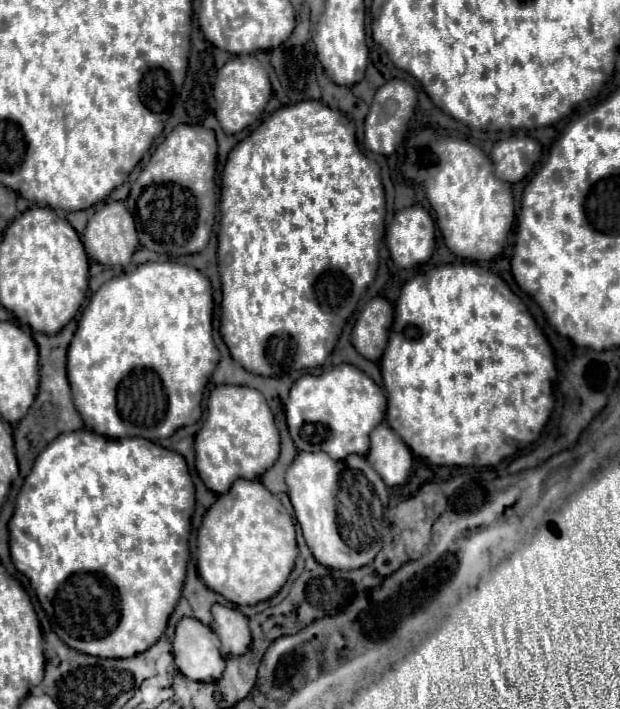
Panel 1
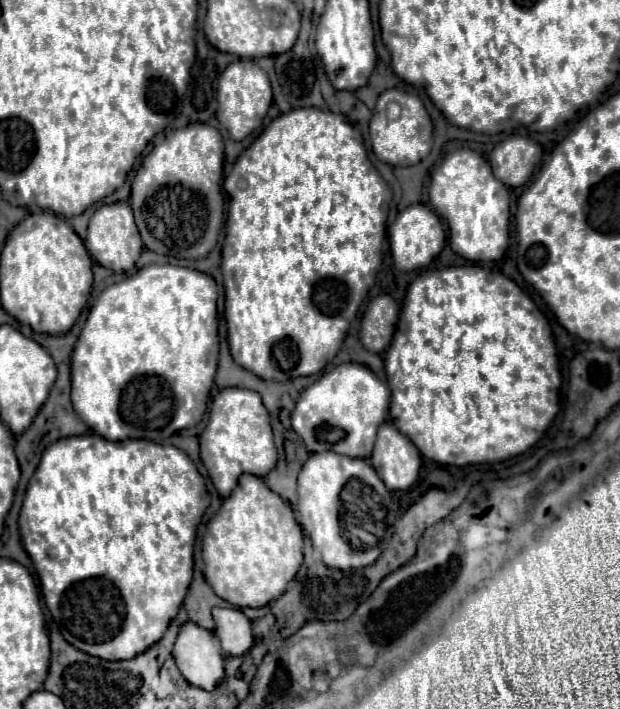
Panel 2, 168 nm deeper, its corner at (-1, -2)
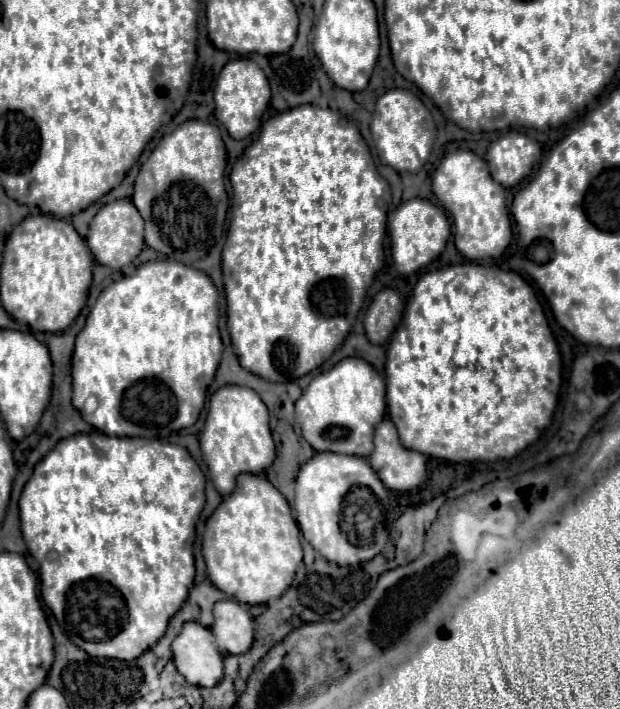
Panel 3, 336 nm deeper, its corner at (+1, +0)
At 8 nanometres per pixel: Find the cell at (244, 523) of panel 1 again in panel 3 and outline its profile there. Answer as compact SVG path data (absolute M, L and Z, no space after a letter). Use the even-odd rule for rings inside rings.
M240 474L236 480L236 490L222 500L214 514L206 522L206 536L202 540L202 556L206 562L206 572L210 582L224 594L236 598L242 604L266 604L272 598L280 598L282 592L292 584L294 572L302 562L300 530L292 518L292 510L286 498L258 474Z

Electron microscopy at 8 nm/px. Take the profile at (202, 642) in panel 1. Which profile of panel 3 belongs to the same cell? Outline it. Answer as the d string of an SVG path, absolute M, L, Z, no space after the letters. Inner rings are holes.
M186 622L172 642L174 664L188 684L212 688L224 674L222 654L218 652L210 628Z

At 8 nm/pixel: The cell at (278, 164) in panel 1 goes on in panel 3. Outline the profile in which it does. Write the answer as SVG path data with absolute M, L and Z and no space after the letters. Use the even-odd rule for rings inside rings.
M304 104L286 112L275 114L262 126L262 132L256 142L252 142L250 148L238 158L230 172L230 184L232 184L232 218L228 228L228 242L222 250L222 274L224 291L227 300L227 327L230 334L234 354L238 356L238 362L242 368L250 370L252 374L270 380L270 382L292 382L314 368L318 368L322 362L326 362L332 352L344 342L346 334L350 332L358 310L364 304L364 296L368 286L374 280L374 274L382 266L382 240L386 236L386 210L378 206L378 198L384 194L386 182L378 174L372 154L368 150L368 144L360 136L360 130L354 120L348 118L348 122L340 116L340 112L334 112L330 108L320 108L312 104Z

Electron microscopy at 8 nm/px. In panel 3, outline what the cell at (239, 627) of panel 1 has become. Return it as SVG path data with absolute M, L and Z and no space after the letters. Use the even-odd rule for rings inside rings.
M234 600L214 604L216 646L222 654L244 654L252 646L254 626L250 614Z

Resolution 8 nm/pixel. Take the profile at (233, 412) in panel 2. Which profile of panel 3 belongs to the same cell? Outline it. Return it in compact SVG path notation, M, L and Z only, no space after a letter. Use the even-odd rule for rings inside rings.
M222 386L210 398L210 408L200 432L202 458L210 478L222 496L234 490L234 480L240 472L262 474L274 462L274 440L268 428L268 408L262 398L246 386Z

